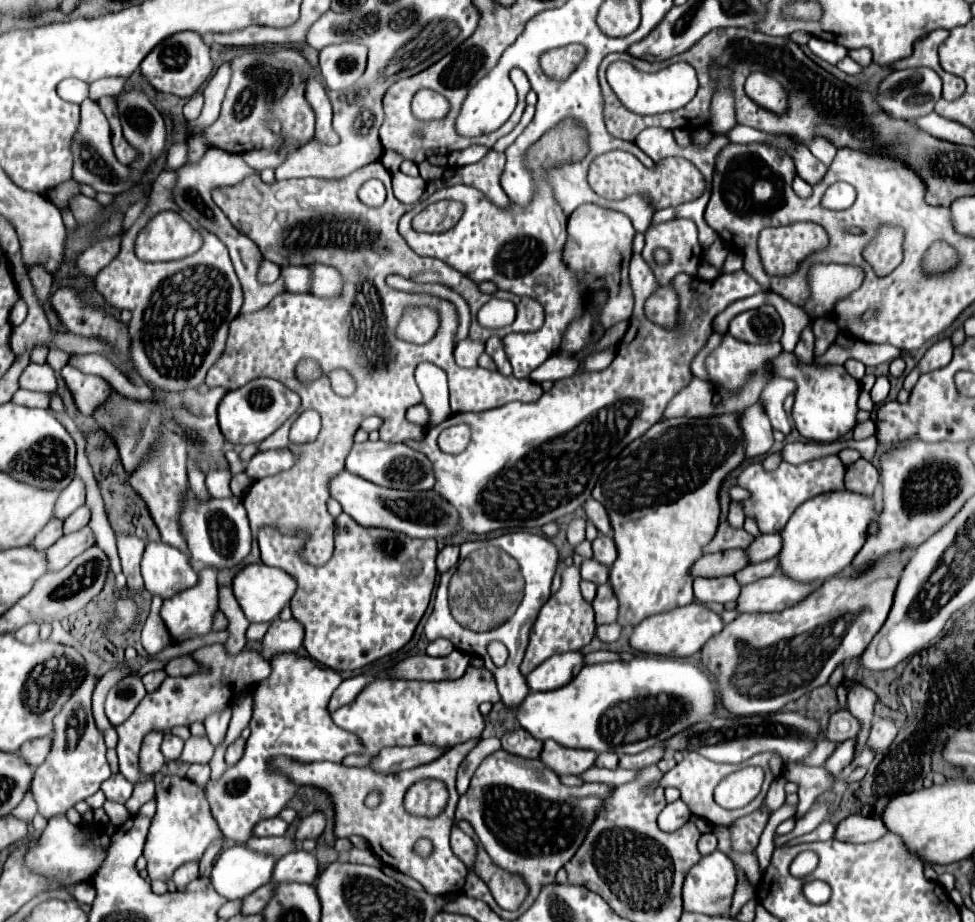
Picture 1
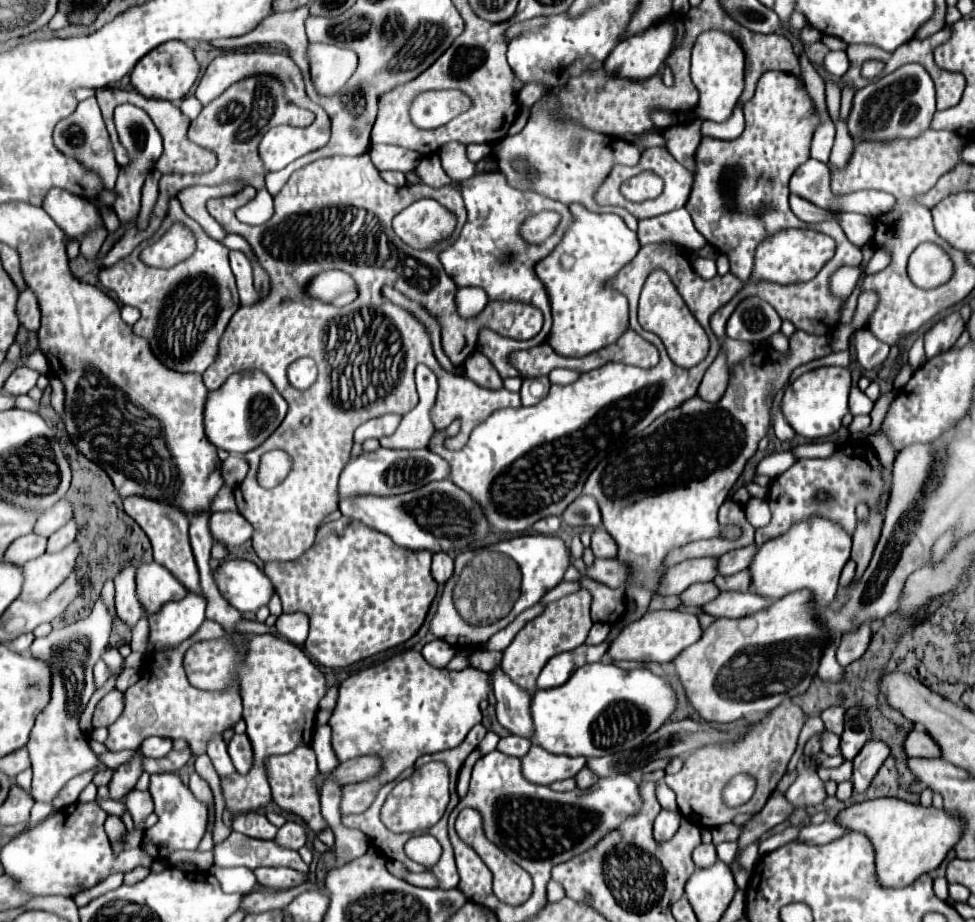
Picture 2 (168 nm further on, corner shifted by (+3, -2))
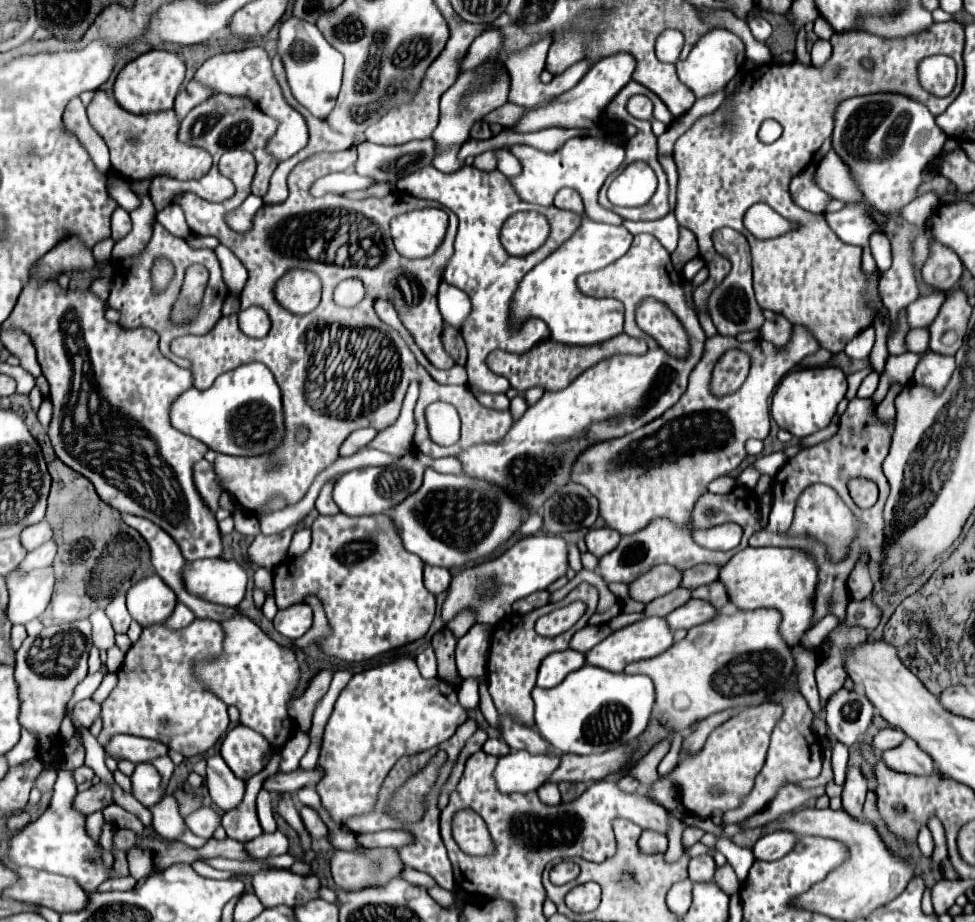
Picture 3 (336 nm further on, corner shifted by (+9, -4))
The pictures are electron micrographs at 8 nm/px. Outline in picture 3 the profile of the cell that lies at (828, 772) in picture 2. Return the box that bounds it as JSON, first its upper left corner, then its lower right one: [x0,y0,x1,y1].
[722,690,822,826]

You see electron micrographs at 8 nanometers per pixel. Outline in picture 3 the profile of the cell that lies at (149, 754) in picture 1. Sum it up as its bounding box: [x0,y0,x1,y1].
[74,782,114,814]

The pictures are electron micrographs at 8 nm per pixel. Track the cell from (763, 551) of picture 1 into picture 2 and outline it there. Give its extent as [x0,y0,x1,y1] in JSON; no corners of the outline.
[716,546,758,576]

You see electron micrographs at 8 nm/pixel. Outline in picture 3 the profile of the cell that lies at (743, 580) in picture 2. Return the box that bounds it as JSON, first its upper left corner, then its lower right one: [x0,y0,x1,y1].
[692,580,730,608]

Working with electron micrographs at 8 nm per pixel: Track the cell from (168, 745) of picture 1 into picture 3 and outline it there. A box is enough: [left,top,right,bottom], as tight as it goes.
[104,734,168,764]

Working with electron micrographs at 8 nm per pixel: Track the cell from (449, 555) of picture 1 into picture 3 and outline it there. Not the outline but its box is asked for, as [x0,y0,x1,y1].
[424,564,450,594]

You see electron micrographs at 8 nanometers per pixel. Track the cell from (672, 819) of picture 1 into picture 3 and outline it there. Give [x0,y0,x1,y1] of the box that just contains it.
[638,830,668,854]

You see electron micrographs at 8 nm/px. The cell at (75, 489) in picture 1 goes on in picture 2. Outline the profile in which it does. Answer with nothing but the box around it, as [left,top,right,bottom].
[34,500,72,536]

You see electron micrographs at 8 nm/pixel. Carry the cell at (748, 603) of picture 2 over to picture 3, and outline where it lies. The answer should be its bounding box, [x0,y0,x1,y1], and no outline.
[666,598,720,630]

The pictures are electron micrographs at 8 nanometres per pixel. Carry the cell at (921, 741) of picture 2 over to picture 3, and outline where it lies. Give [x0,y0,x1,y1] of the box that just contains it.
[874,728,906,750]

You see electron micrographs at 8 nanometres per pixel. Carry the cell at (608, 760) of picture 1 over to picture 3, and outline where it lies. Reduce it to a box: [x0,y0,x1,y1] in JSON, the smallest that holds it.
[558,782,588,802]

